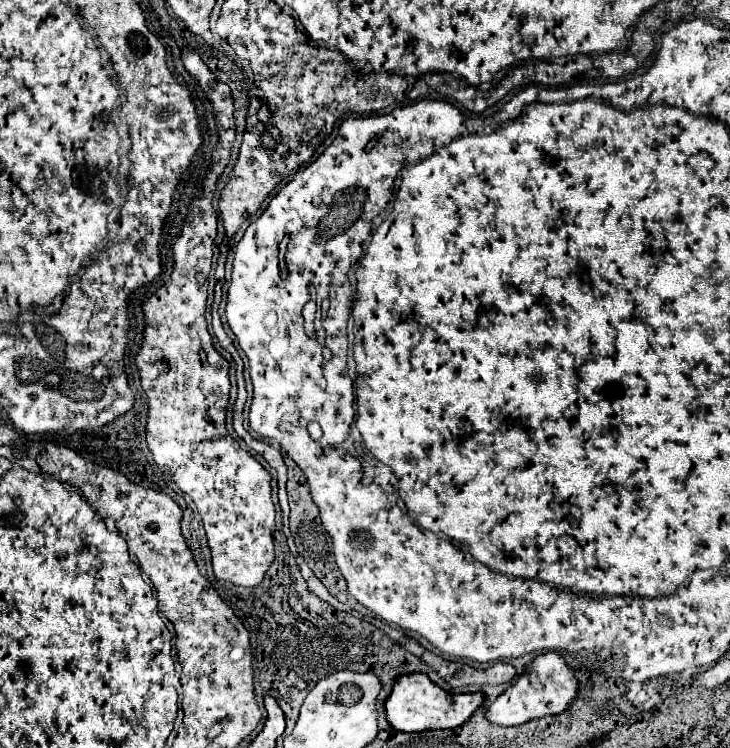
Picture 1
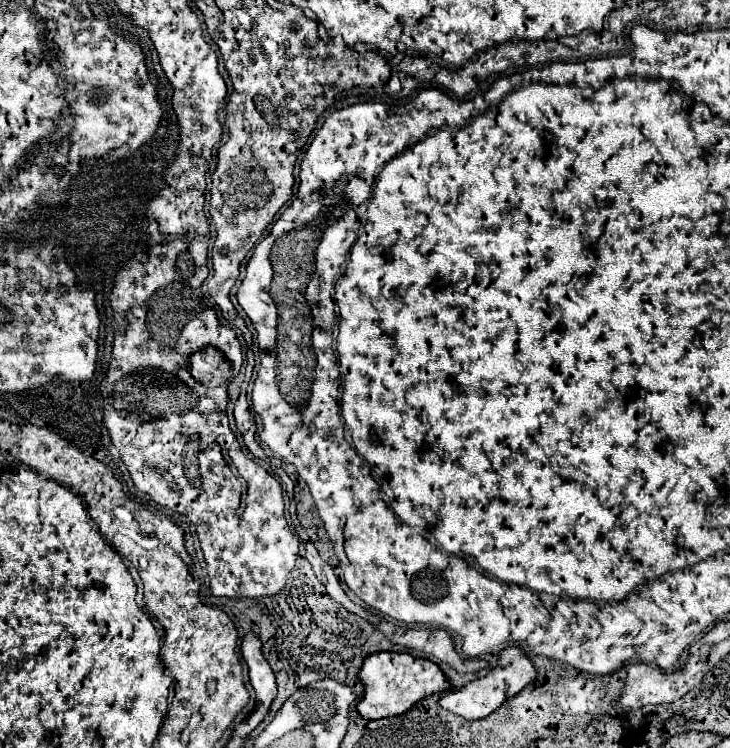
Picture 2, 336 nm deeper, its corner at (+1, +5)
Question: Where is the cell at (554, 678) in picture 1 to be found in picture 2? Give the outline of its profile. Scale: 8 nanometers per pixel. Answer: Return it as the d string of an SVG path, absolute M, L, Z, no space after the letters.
M511 646L511 648L505 648L505 650L499 652L499 662L493 670L489 670L487 676L477 678L477 680L465 684L459 690L449 690L439 700L439 706L453 712L453 714L457 714L457 716L463 716L465 720L479 720L479 718L489 716L493 710L497 710L505 700L519 694L531 680L535 680L535 674L537 674L535 666L527 658L527 654L521 648Z

